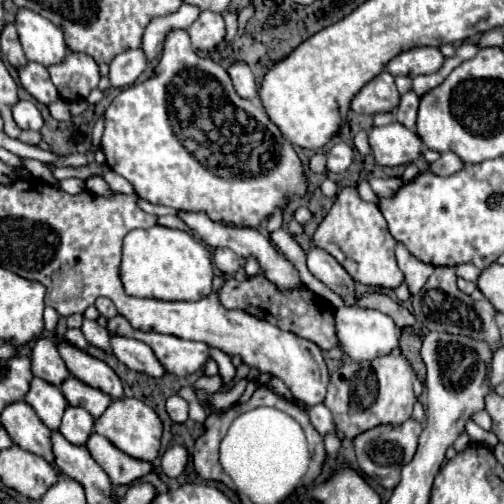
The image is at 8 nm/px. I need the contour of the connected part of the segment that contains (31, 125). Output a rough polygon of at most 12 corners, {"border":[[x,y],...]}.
{"border":[[18,100],[12,108],[22,130],[44,126],[40,110],[30,100]]}

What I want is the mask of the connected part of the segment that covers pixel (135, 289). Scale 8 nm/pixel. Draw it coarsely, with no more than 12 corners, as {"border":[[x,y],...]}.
{"border":[[156,224],[124,236],[128,296],[200,300],[212,292],[208,250]]}

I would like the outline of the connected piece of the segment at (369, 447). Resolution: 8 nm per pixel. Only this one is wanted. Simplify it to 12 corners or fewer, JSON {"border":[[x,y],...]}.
{"border":[[376,426],[354,438],[360,470],[384,488],[400,482],[422,426]]}

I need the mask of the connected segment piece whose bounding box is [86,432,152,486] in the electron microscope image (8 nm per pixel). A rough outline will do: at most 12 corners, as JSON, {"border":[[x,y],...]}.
{"border":[[96,432],[90,456],[116,486],[152,472],[150,462],[124,454]]}

